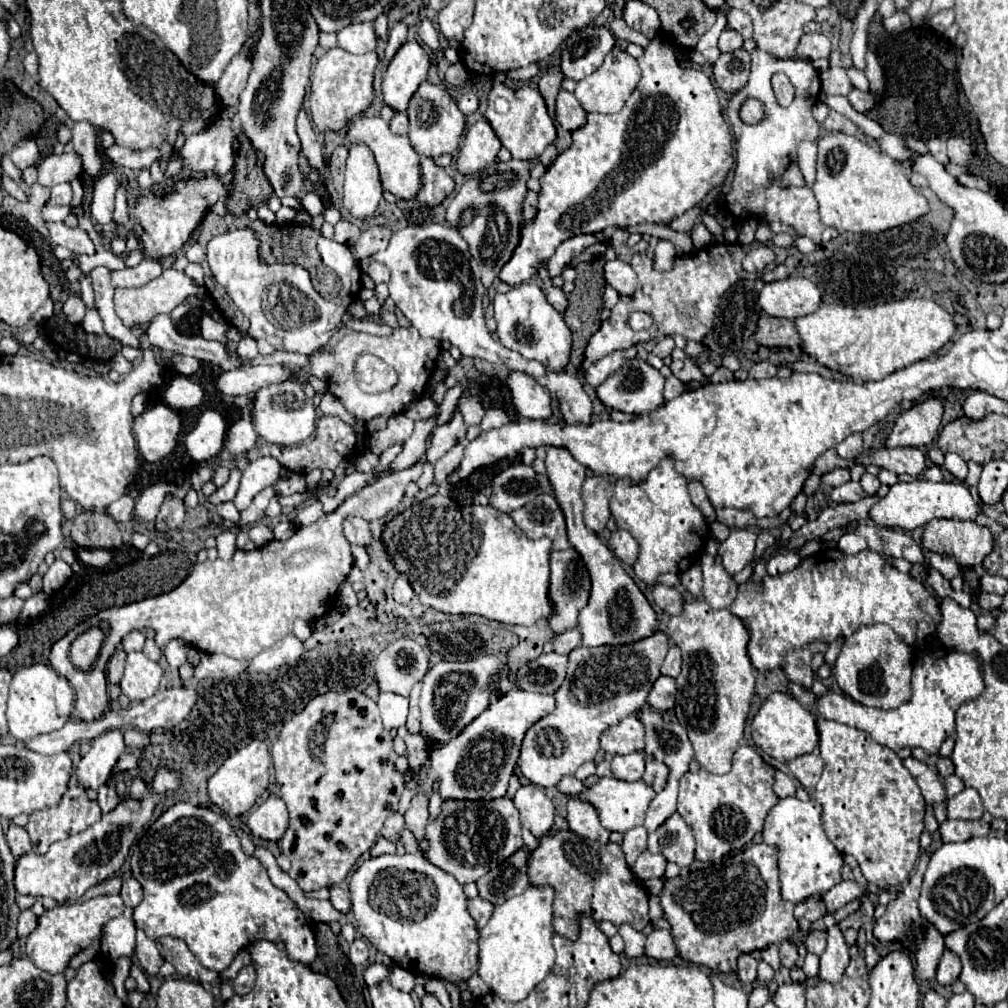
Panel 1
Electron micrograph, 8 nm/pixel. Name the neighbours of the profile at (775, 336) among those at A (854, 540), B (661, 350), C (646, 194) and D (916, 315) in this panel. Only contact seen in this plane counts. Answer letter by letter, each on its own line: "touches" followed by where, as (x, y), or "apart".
A: apart
B: apart
C: apart
D: touches (797, 333)

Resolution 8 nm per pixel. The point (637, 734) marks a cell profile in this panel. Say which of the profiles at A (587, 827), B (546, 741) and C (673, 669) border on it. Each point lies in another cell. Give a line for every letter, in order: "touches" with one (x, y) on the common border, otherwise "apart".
A: apart
B: touches (614, 725)
C: apart

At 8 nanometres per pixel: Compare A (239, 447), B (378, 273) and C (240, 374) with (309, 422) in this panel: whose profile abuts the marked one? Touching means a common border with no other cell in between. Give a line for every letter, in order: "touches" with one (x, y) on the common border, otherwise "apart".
A: touches (255, 429)
B: apart
C: touches (269, 384)

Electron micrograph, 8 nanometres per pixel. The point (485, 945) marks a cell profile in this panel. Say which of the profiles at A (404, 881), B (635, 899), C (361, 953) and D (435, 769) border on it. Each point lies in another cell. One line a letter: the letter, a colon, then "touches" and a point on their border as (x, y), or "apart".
A: touches (477, 951)
B: touches (552, 901)
C: apart
D: apart

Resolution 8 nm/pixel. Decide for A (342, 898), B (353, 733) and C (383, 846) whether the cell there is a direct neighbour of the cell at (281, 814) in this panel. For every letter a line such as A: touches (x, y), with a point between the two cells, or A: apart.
A: apart
B: touches (287, 813)
C: apart

